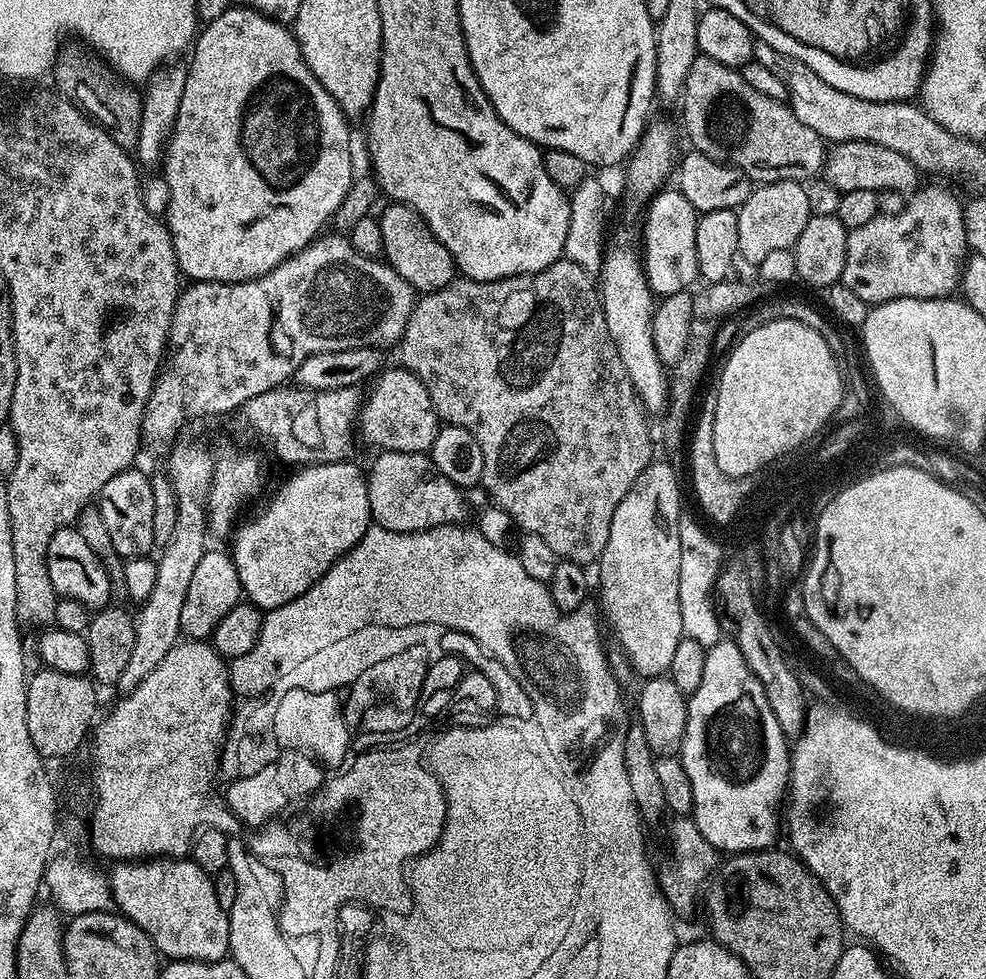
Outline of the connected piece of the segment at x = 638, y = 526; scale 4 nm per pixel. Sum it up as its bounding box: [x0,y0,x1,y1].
[598,462,684,678]

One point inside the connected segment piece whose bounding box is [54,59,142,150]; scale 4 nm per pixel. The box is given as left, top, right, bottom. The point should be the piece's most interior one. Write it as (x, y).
(117, 108)

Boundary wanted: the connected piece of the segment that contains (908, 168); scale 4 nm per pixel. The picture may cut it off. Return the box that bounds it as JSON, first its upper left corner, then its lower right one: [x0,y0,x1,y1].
[822,141,922,194]

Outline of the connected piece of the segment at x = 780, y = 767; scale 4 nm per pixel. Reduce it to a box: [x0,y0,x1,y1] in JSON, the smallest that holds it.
[679,638,790,854]

